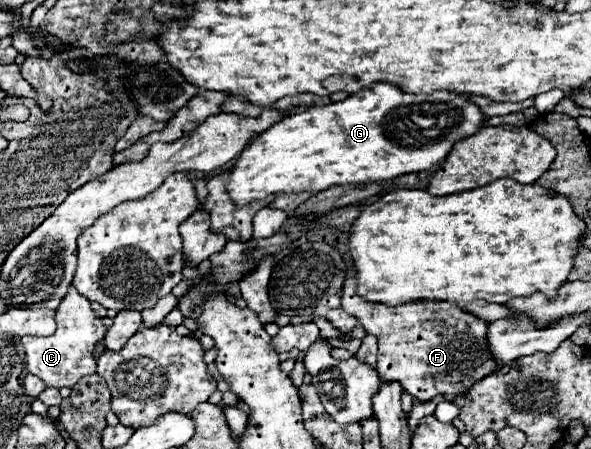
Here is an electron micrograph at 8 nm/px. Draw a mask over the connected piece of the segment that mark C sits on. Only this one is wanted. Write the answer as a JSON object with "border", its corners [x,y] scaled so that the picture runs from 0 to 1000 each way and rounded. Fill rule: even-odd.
{"border":[[[115,635],[115,653],[102,670],[102,684],[95,688],[95,724],[98,733],[85,751],[41,751],[34,755],[41,773],[41,817],[47,831],[68,840],[81,862],[125,862],[129,849],[135,849],[142,835],[152,835],[162,826],[162,800],[156,795],[159,764],[176,755],[179,728],[169,719],[169,710],[156,697],[152,670],[135,657],[125,635]]]}

